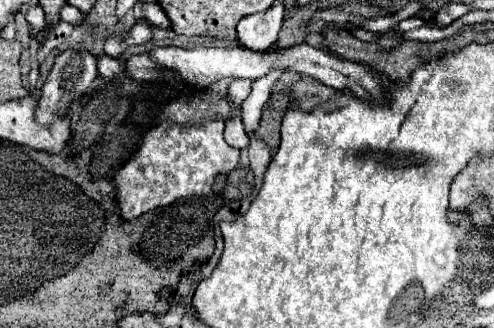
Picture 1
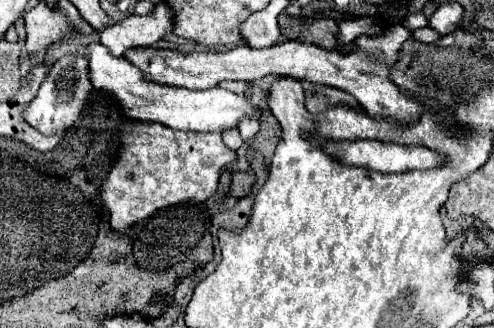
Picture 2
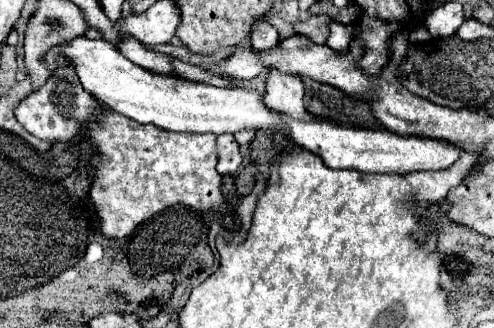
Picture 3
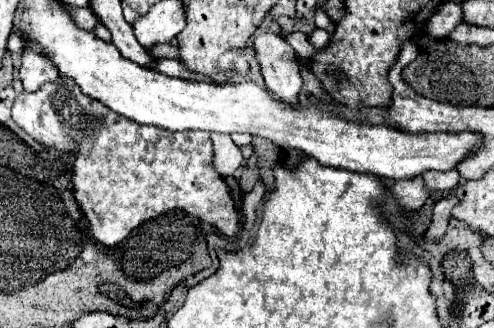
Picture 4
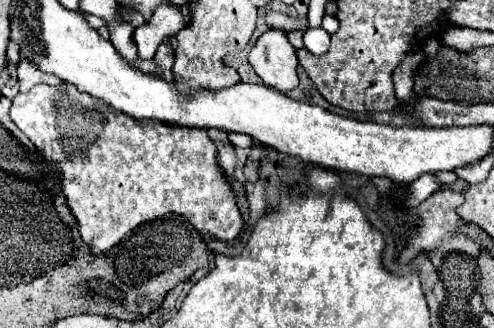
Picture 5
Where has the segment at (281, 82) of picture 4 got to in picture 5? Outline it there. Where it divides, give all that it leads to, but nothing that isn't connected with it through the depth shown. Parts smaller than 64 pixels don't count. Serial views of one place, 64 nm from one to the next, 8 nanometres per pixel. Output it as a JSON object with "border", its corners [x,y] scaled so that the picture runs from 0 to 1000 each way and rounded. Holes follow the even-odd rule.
{"border":[[[547,85],[534,98],[502,159],[502,195],[538,262],[551,262],[567,280],[583,280],[603,262],[599,152],[583,128],[575,91]]]}

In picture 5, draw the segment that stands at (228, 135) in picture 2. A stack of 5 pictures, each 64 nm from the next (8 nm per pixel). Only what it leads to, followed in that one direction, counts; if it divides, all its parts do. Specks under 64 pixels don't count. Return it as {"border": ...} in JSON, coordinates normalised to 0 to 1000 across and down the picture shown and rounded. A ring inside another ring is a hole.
{"border":[[[429,390],[429,396],[421,396],[421,409],[425,409],[425,421],[433,427],[433,439],[437,439],[437,451],[441,451],[441,500],[445,500],[445,512],[453,518],[453,530],[466,537],[466,530],[474,524],[474,506],[478,506],[474,445],[462,433],[453,396]]]}

